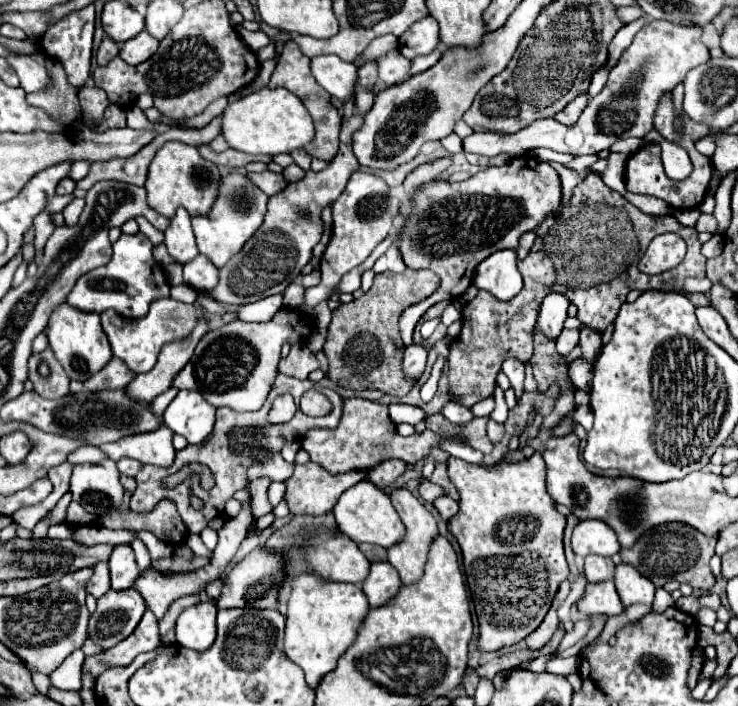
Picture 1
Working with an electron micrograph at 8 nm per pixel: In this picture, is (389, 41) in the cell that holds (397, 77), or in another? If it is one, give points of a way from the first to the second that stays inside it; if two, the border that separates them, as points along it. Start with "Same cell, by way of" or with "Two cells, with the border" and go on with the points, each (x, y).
Two cells, with the border (375, 61), (376, 59), (379, 59), (383, 54), (388, 54), (391, 50), (398, 49)

